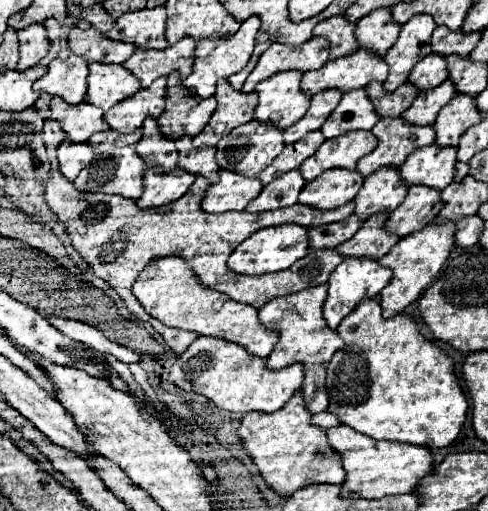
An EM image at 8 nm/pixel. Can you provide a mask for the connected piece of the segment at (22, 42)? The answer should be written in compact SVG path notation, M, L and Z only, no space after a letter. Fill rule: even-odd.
M29 25L17 33L19 37L19 65L17 71L27 71L47 55L47 37L43 25Z

